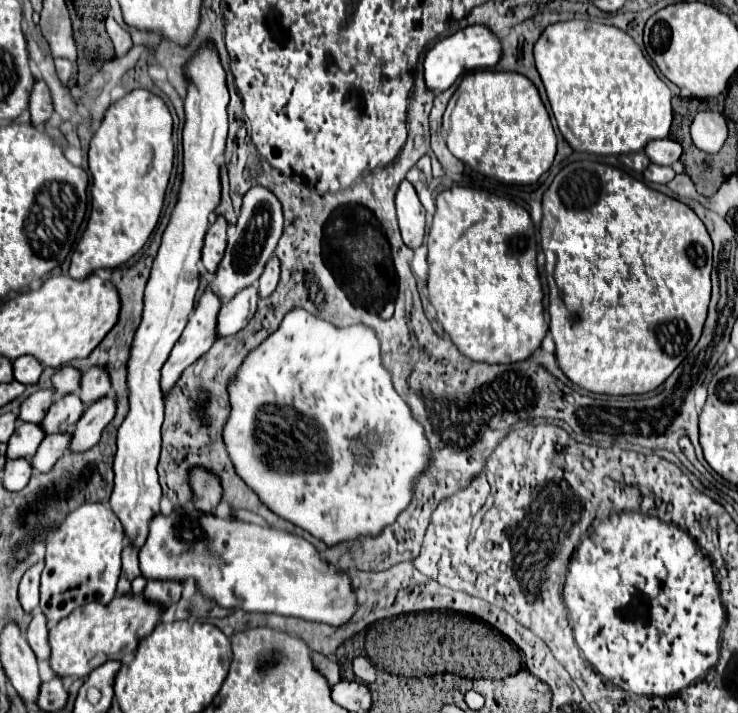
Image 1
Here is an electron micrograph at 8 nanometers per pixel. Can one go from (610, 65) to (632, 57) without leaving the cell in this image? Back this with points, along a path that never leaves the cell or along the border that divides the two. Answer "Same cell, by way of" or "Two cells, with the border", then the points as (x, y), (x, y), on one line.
Same cell, by way of (621, 62)

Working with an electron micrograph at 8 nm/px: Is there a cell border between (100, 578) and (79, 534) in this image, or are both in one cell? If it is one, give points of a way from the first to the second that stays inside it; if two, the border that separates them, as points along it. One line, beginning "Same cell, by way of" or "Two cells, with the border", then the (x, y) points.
Same cell, by way of (91, 557)

